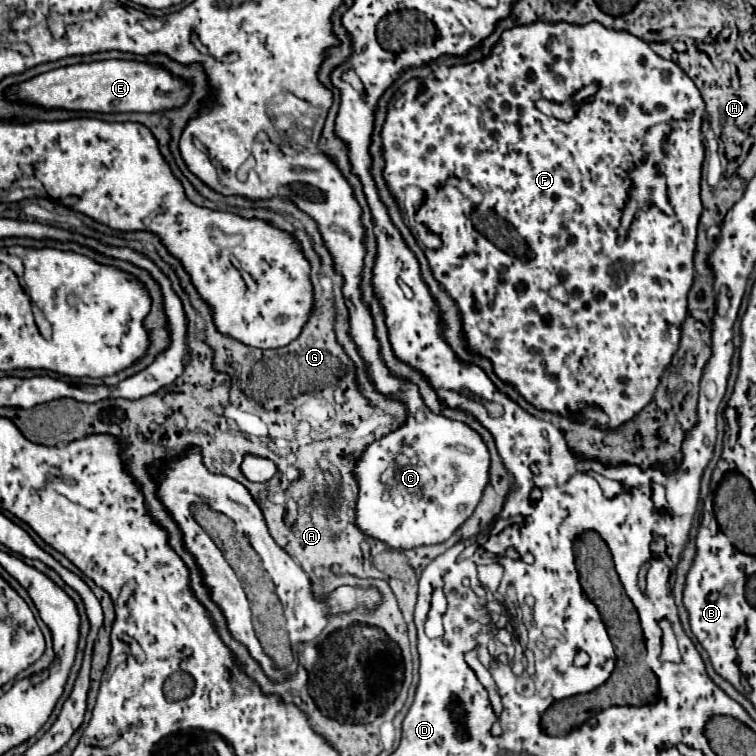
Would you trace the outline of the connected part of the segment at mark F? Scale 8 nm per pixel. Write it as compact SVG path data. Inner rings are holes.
M527 23L527 25L517 25L513 29L507 29L501 33L501 39L495 43L495 47L491 49L491 53L487 57L483 57L481 61L461 63L461 65L449 67L449 77L443 79L443 83L439 83L435 77L409 79L405 83L405 105L401 109L387 113L383 129L381 129L383 159L385 159L383 178L396 200L399 203L404 200L400 205L404 222L410 228L417 243L422 248L426 248L425 256L428 262L435 263L431 267L433 277L441 283L441 287L449 293L449 297L459 307L459 315L461 315L461 323L463 323L461 337L465 341L465 347L471 355L489 359L493 365L493 373L501 381L515 385L515 389L521 393L521 397L527 403L531 403L535 409L551 411L551 413L557 413L563 417L565 415L571 417L575 413L581 413L583 407L595 405L595 407L605 411L605 415L611 419L613 427L619 427L627 421L633 421L637 417L637 413L653 401L657 385L659 385L665 369L669 367L669 363L679 347L681 325L687 317L687 293L691 289L693 273L695 273L693 255L695 255L695 241L697 241L697 223L699 223L699 215L703 211L703 205L699 199L701 165L705 159L705 145L703 145L703 137L701 137L703 113L705 113L705 103L701 99L699 89L673 61L659 57L639 37L635 37L627 31L607 29L601 23L585 23L585 25ZM593 83L599 85L599 91L595 93L594 97L579 105L575 119L569 123L559 121L555 117L547 117L535 107L535 101L539 97L561 103L561 101L569 99L575 91L579 91L581 87ZM669 120L671 120L673 133L667 139L667 157L663 161L663 167L665 167L665 175L673 177L673 179L669 179L671 183L667 183L667 191L671 189L669 191L669 205L673 207L673 215L665 217L659 209L649 207L645 213L637 215L637 219L631 225L631 231L627 233L627 239L619 241L617 229L620 224L621 209L627 205L627 201L631 199L631 193L633 193L631 191L633 179L631 179L629 171L645 161L641 137L645 137L649 127L669 122ZM639 255L643 255L643 263L639 263L639 267L635 267L635 259Z

